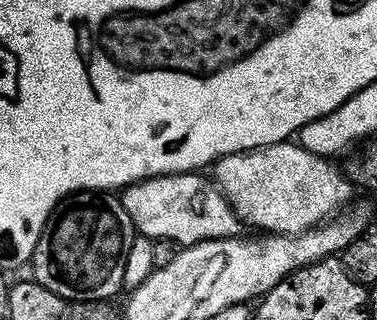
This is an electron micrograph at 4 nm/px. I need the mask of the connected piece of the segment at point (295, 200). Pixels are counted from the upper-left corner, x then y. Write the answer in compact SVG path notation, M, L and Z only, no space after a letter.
M283 141L253 147L251 151L237 151L231 155L223 155L213 164L213 182L219 191L226 196L230 207L238 214L243 224L251 223L259 227L259 232L276 235L299 235L308 229L330 220L347 206L346 202L356 194L356 188L346 177L345 170L338 167L325 155L317 155L304 149L297 141Z

